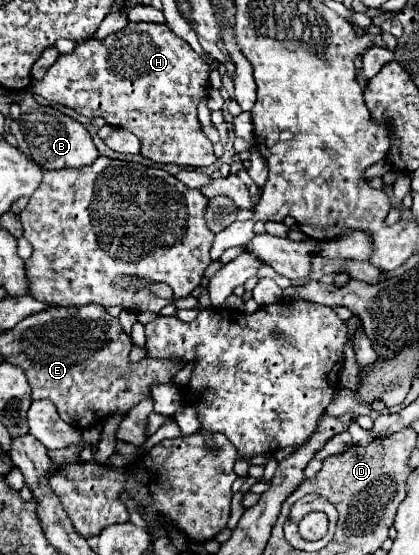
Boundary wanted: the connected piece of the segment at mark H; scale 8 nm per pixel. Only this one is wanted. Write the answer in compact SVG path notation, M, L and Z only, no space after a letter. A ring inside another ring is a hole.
M129 23L121 31L103 41L87 39L77 43L69 55L59 59L47 69L41 81L31 83L31 91L47 101L75 109L79 115L93 119L103 117L107 125L121 127L139 137L139 153L155 163L175 163L181 167L207 167L217 161L211 141L203 135L197 119L197 105L203 87L209 81L209 65L191 49L187 41L177 37L167 23Z

